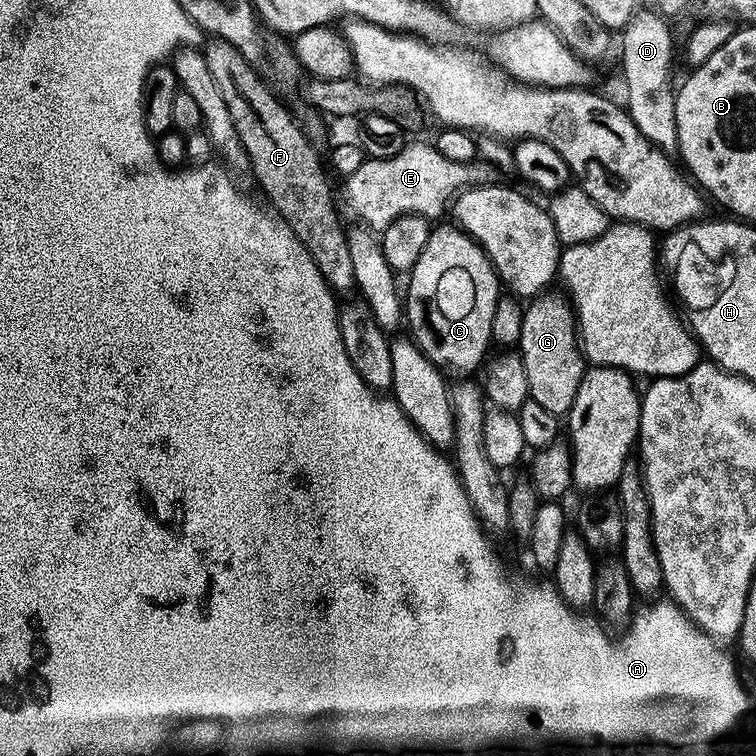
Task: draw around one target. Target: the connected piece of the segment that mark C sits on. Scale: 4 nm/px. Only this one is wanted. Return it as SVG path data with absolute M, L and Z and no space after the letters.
M448 224L441 228L433 227L429 231L426 246L422 246L422 254L418 254L418 262L414 262L412 271L407 273L408 292L406 288L406 295L402 300L402 316L406 321L406 328L408 324L412 331L409 332L410 339L432 365L449 377L468 378L480 363L485 363L484 355L488 352L488 346L493 343L491 322L496 303L502 295L502 285L488 255L478 247L475 240L463 228Z

